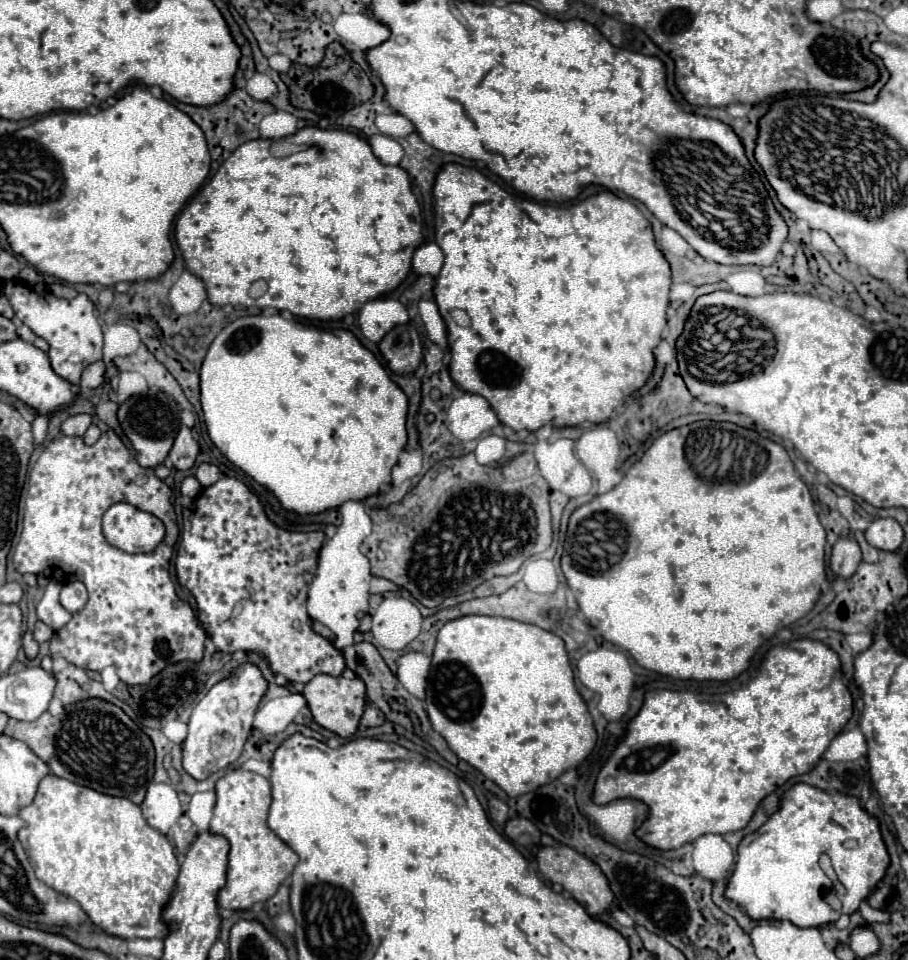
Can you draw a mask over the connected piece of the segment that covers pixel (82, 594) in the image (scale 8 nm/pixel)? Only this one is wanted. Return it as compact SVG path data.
M73 581L73 583L63 585L59 601L69 613L81 611L85 607L85 603L87 603L87 589L85 589L85 585L81 581Z

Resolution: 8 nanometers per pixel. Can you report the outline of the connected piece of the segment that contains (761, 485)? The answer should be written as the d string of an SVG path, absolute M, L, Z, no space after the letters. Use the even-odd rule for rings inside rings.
M699 421L699 423L691 423L687 427L679 427L673 431L663 433L661 437L657 437L653 441L653 445L645 451L645 455L627 471L627 475L623 477L623 481L611 489L609 493L597 495L591 503L581 505L569 519L569 529L567 529L567 539L565 539L565 555L561 559L561 569L563 575L567 579L569 589L573 591L581 613L591 621L591 625L603 635L603 639L607 639L609 643L625 649L631 653L631 657L645 669L649 671L657 671L661 675L669 675L673 679L695 679L695 681L731 681L735 677L739 677L749 665L751 659L755 655L755 651L767 641L771 639L779 629L789 627L791 623L795 623L797 619L805 617L813 605L817 603L819 595L821 595L821 583L827 579L825 573L825 529L815 513L815 503L813 497L809 493L809 487L799 479L799 475L795 473L793 461L789 459L787 451L783 445L771 441L771 439L763 439L761 435L755 435L755 431L743 431L745 435L741 435L741 431L737 431L737 449L741 447L745 453L749 453L749 447L759 447L755 461L745 463L751 465L741 473L741 479L735 483L721 483L721 485L711 485L705 483L709 479L703 479L703 463L709 461L711 449L713 449L713 433L717 433L717 423L713 421ZM687 451L697 451L697 475L693 469L693 463L687 461ZM595 513L609 513L615 519L619 519L625 529L629 531L629 547L627 553L623 555L623 559L619 563L611 563L611 553L601 551L601 555L591 555L585 547L585 543L579 545L579 537L575 537L579 525L583 521L587 521L589 517L593 517Z

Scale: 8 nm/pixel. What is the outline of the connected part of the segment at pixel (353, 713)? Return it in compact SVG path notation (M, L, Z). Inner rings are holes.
M317 675L313 681L305 683L303 687L303 697L307 699L307 705L313 713L313 719L337 733L339 737L351 737L355 731L357 731L357 725L359 725L359 719L363 715L363 709L367 705L367 699L365 699L365 683L357 677L353 679L345 679L345 677L329 677L329 675Z

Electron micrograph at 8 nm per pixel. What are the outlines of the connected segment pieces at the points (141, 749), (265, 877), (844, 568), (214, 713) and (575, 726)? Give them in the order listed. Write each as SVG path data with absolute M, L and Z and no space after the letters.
M87 699L87 701L79 701L73 711L63 713L59 717L53 717L49 711L43 713L37 721L27 723L27 721L19 721L19 719L9 719L9 725L3 731L5 735L23 741L25 745L29 745L37 757L41 757L53 775L69 779L77 785L95 789L99 793L105 795L117 795L117 797L125 797L133 803L141 803L147 791L147 785L153 777L153 763L155 763L155 751L153 751L153 743L151 739L115 705L101 701L101 699Z
M233 769L225 773L215 787L217 805L209 831L229 839L229 867L227 883L219 891L219 907L249 909L253 903L267 901L275 895L279 885L293 873L299 857L285 845L267 825L267 811L271 805L271 783L257 773Z
M839 537L831 553L831 571L837 577L849 577L861 563L861 547L853 537Z
M241 665L229 679L219 681L197 703L189 719L189 735L183 741L183 769L197 781L225 769L239 759L253 727L253 715L267 689L267 681L255 665Z
M467 615L441 627L427 679L425 707L433 729L443 735L449 749L497 783L509 797L535 791L567 769L579 767L597 743L597 731L575 687L563 639L537 625L505 617Z

